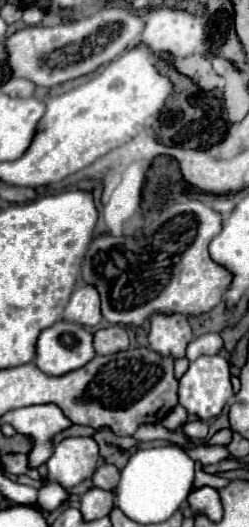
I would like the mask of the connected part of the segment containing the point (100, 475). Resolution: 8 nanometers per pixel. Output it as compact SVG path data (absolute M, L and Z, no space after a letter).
M102 464L92 476L92 486L116 486L118 470L110 464Z

